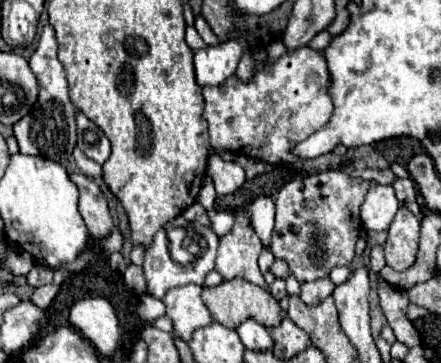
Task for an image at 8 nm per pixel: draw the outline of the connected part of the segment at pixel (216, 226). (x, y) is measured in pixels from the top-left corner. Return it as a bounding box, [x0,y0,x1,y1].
[202,200,236,236]

